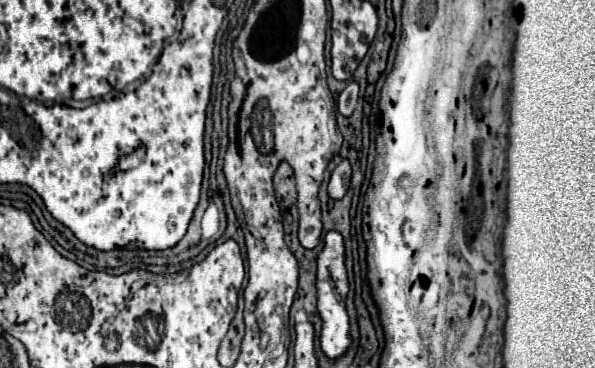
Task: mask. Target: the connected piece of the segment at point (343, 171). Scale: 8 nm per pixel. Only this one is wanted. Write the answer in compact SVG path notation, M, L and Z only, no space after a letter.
M343 160L331 173L331 179L329 179L329 197L333 199L341 199L347 189L349 189L350 179L352 174L352 167L348 160Z

